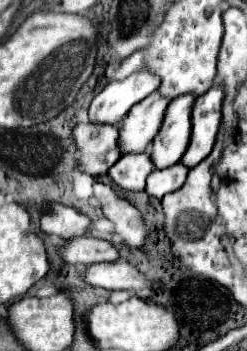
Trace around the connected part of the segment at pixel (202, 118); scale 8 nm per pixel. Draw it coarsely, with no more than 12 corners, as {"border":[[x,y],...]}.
{"border":[[223,88],[199,96],[191,108],[191,144],[183,154],[197,166],[213,148]]}

